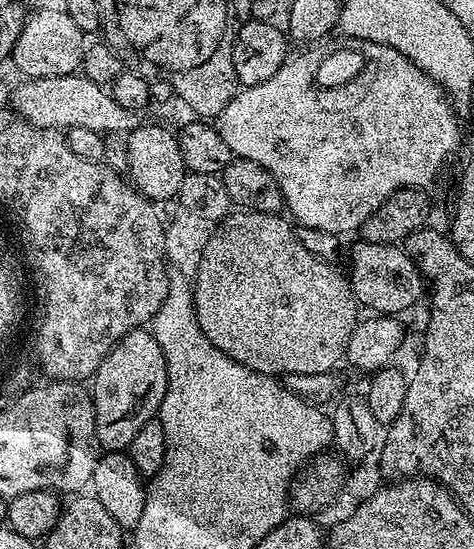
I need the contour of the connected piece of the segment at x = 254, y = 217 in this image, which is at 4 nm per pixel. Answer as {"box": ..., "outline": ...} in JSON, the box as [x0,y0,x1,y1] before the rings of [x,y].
{"box":[193,209,357,377],"outline":[[[243,209],[240,215],[230,219],[230,222],[227,223],[226,227],[223,227],[220,234],[215,236],[214,242],[211,242],[207,249],[206,258],[193,275],[197,321],[205,333],[205,337],[209,337],[209,341],[213,341],[213,345],[217,345],[217,349],[221,349],[221,353],[233,357],[233,361],[237,361],[257,373],[286,377],[297,373],[335,371],[338,368],[338,363],[342,364],[344,362],[347,346],[349,345],[349,337],[353,333],[357,322],[357,316],[355,316],[355,307],[357,308],[355,294],[351,291],[348,276],[344,272],[342,275],[337,268],[331,267],[335,265],[332,265],[328,260],[319,259],[313,253],[309,253],[309,249],[305,249],[305,245],[301,245],[298,230],[286,218],[283,220],[283,217],[279,213]]]}

